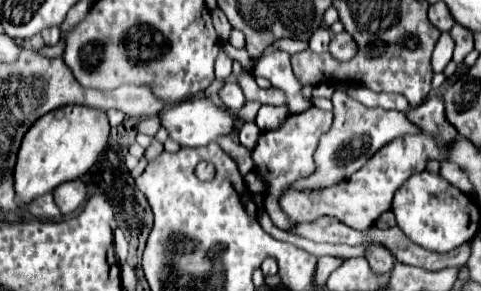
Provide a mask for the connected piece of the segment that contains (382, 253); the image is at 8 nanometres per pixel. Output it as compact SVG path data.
M366 245L366 259L376 273L386 273L392 269L392 253L382 249L382 245Z

